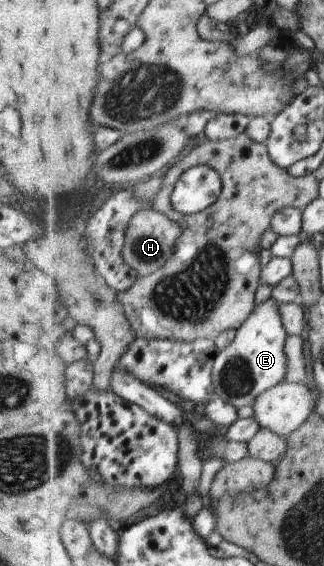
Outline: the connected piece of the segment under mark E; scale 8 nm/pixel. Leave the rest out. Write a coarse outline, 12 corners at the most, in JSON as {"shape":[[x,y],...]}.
{"shape":[[269,298],[217,353],[216,396],[240,409],[285,381],[289,333]]}

